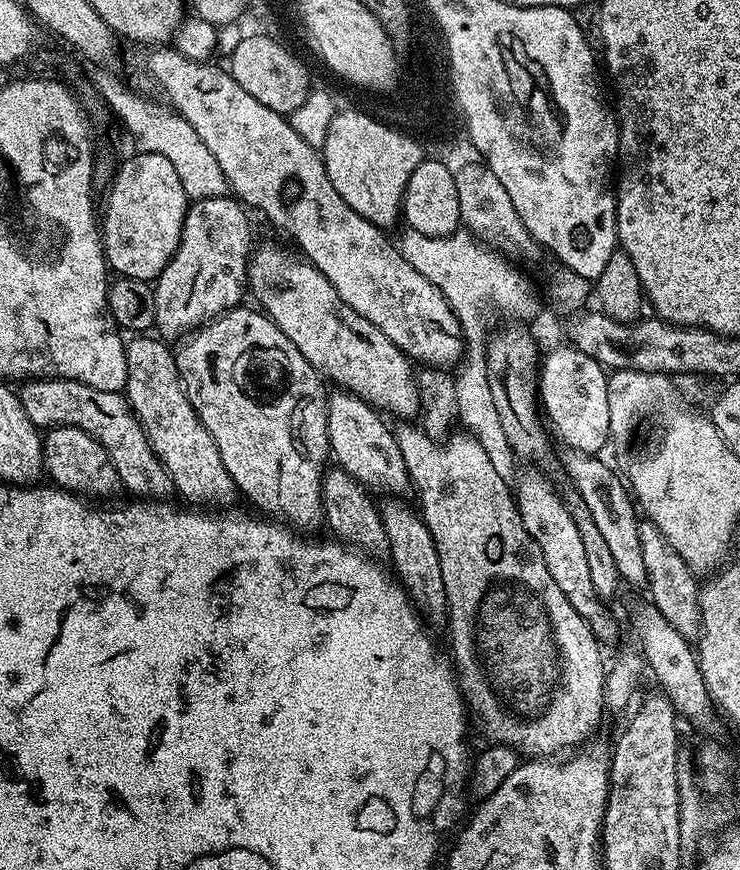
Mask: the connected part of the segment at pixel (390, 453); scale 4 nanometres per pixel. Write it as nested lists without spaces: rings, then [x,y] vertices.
[[[336,390],[328,397],[328,445],[335,463],[344,468],[348,474],[363,484],[365,488],[373,493],[388,492],[393,497],[400,498],[405,495],[404,491],[409,491],[410,481],[408,479],[408,467],[402,458],[402,450],[398,450],[396,433],[384,420],[377,409],[371,404],[367,404],[362,398],[358,398],[353,392]]]

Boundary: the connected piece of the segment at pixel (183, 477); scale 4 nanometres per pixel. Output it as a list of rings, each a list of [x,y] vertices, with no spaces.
[[[136,334],[127,341],[124,353],[128,367],[128,405],[140,420],[154,454],[171,474],[175,491],[188,499],[185,501],[208,510],[231,509],[235,505],[232,503],[238,500],[236,483],[226,466],[222,466],[222,454],[218,454],[210,430],[202,426],[202,418],[198,418],[186,394],[173,349],[155,335]]]

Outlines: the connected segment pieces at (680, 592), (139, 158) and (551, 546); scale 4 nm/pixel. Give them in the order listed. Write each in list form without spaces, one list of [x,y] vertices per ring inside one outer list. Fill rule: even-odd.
[[[647,518],[640,520],[638,538],[642,541],[642,560],[646,562],[646,574],[648,575],[646,588],[652,591],[651,603],[655,604],[658,610],[662,610],[666,622],[673,624],[678,634],[682,634],[689,642],[695,641],[700,635],[701,625],[701,585],[698,580],[696,584],[697,573],[682,558],[682,554],[678,554],[678,550],[670,546],[662,530],[658,530],[658,526],[654,526],[652,520]]]
[[[137,151],[124,165],[115,169],[107,189],[108,201],[102,204],[104,258],[117,277],[155,281],[178,250],[188,195],[182,190],[174,165],[162,154]]]
[[[528,472],[520,480],[520,485],[515,485],[514,495],[516,509],[522,518],[522,524],[534,542],[538,542],[538,550],[542,550],[542,558],[546,558],[546,568],[554,577],[554,582],[566,594],[570,606],[582,614],[582,618],[590,626],[597,640],[605,645],[612,644],[619,634],[620,628],[616,620],[604,609],[605,601],[594,590],[594,581],[590,578],[590,569],[587,564],[586,550],[582,546],[582,537],[578,534],[578,526],[568,509],[563,495],[540,472]]]

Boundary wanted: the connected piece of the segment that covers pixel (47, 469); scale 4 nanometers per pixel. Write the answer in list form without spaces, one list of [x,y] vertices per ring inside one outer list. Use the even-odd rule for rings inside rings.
[[[58,426],[57,428],[48,428],[43,433],[44,441],[44,472],[52,475],[51,483],[57,488],[62,488],[66,492],[74,492],[81,498],[96,498],[92,496],[112,496],[116,488],[121,487],[118,474],[114,470],[114,462],[110,462],[110,454],[86,430],[78,430],[74,426]]]

